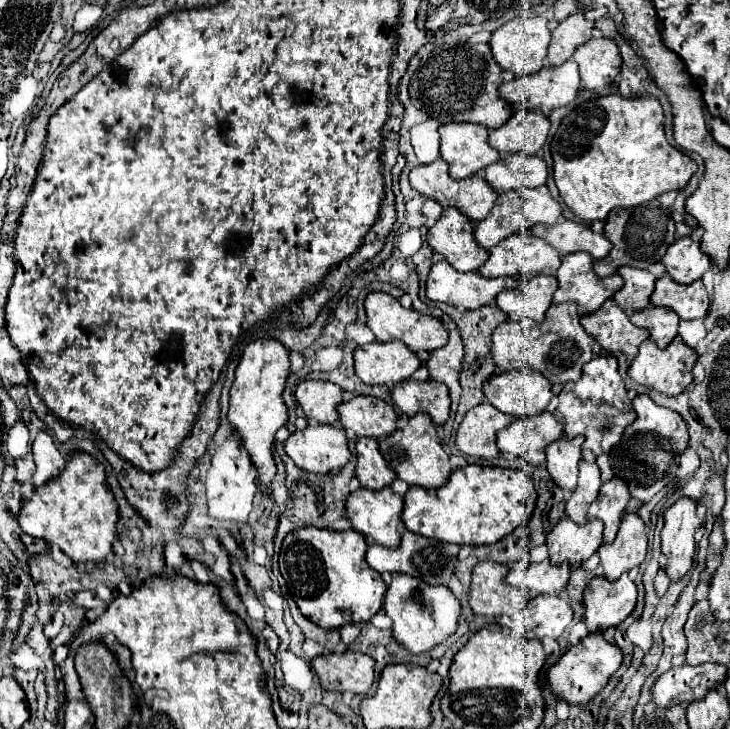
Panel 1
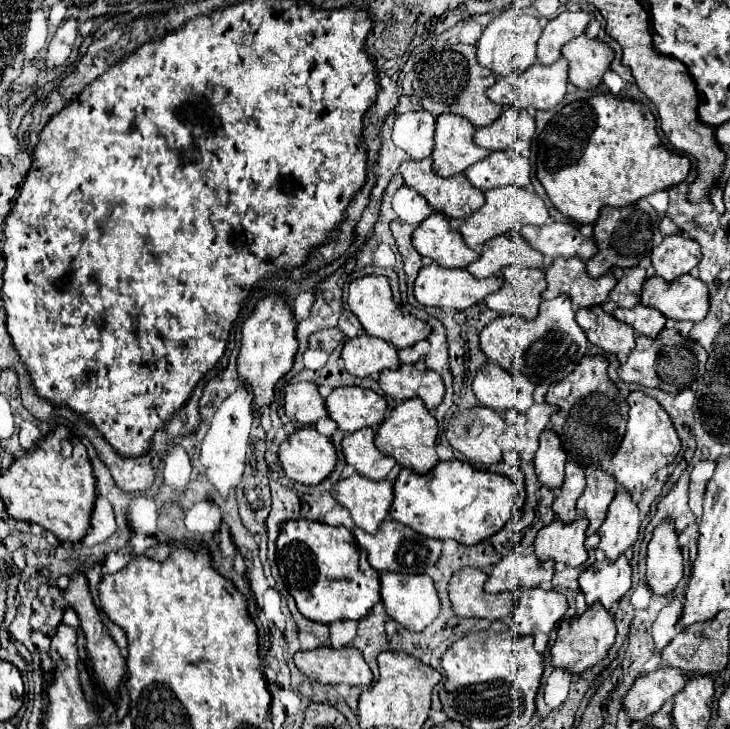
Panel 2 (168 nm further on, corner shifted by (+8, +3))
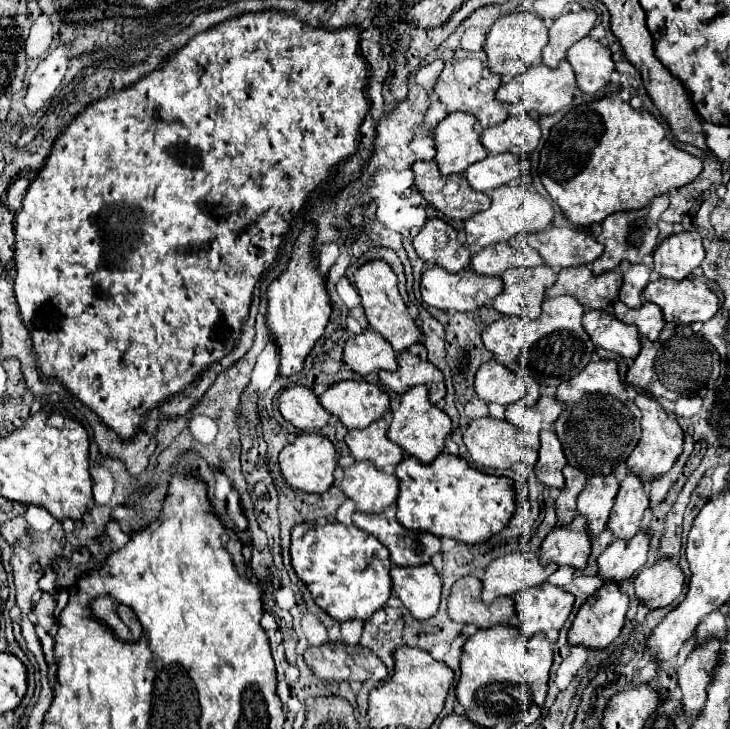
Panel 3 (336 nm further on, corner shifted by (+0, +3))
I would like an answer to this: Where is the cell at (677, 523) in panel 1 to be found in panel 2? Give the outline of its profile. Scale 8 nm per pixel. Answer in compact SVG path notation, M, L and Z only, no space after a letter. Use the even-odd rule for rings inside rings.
M663 520L647 550L647 584L655 594L671 594L683 578L683 554L673 520Z

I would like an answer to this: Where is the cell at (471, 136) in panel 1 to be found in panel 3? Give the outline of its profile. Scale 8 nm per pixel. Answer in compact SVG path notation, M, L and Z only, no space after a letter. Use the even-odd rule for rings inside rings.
M453 112L435 126L435 160L443 176L463 174L467 166L489 156L489 152L479 142L475 124L475 116L467 112Z

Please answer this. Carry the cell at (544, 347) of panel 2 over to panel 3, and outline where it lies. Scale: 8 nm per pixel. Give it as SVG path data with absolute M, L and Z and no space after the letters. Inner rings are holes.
M575 296L547 298L537 320L501 314L501 318L485 328L483 344L493 352L495 360L515 374L531 376L541 386L559 386L583 370L593 354L593 342L581 326L583 312L585 310Z

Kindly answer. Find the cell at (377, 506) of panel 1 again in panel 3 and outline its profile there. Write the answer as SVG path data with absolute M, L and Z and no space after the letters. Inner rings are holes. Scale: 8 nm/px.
M357 460L345 468L341 488L351 500L355 500L359 512L379 514L397 500L399 480L393 474L379 472L373 464Z

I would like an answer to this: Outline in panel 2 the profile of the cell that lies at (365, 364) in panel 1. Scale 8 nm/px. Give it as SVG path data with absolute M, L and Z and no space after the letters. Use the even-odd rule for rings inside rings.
M367 334L347 340L341 358L345 362L345 370L357 378L377 378L383 370L395 370L401 364L395 346Z

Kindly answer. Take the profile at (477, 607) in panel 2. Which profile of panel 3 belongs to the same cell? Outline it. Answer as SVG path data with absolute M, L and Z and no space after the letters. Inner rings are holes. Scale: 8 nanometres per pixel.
M465 576L451 588L447 610L449 618L461 624L475 624L477 628L507 626L515 618L515 606L511 598L497 598L493 604L481 602L481 580Z

